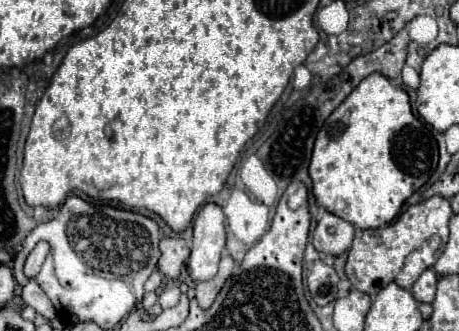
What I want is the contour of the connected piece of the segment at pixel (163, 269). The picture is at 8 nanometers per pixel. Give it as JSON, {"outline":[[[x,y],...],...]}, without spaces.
{"outline":[[[163,236],[159,248],[161,248],[159,272],[175,280],[179,276],[181,266],[185,264],[189,256],[189,244],[181,236]]]}

